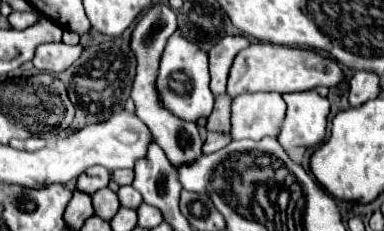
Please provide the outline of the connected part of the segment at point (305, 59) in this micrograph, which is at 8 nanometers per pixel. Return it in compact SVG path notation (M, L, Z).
M251 43L237 59L229 71L227 95L235 97L241 93L255 93L255 91L277 91L277 93L291 93L291 91L307 91L319 85L335 87L343 79L341 67L325 53L295 49L295 47L279 47L269 43Z

